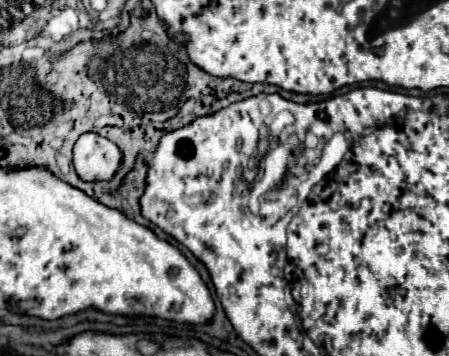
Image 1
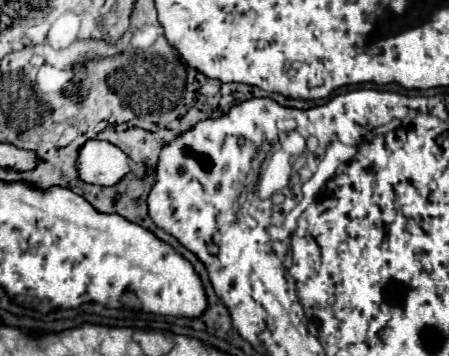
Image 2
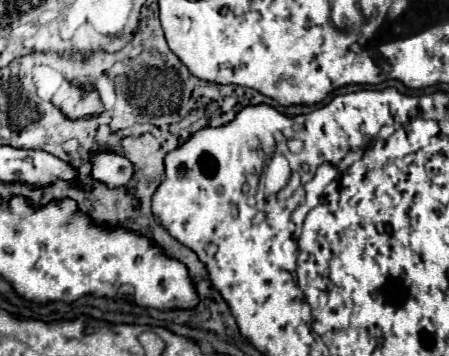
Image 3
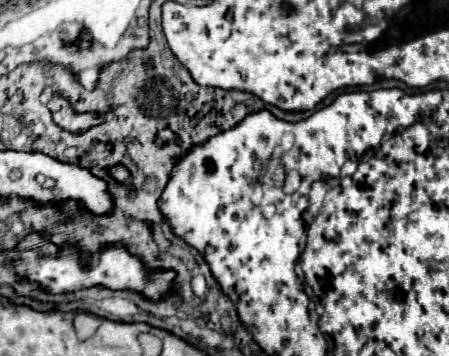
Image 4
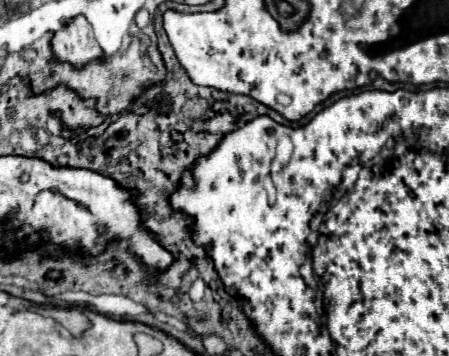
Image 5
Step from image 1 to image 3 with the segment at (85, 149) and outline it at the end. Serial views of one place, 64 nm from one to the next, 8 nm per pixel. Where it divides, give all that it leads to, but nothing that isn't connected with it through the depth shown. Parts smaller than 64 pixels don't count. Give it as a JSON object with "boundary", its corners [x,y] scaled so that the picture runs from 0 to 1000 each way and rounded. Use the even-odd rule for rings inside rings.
{"boundary":[[[249,427],[205,433],[205,494],[241,522],[276,522],[294,500],[294,461]]]}

